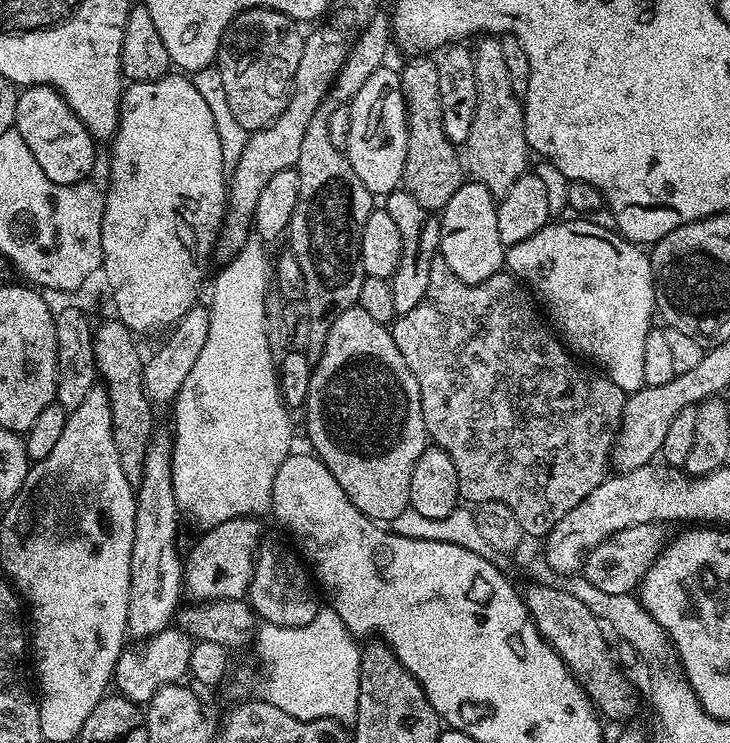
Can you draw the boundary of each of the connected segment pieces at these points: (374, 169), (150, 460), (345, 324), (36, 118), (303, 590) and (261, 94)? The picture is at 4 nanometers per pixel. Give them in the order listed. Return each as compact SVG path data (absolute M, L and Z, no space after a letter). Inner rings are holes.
M382 66L374 74L370 74L370 78L366 78L366 86L362 86L362 90L358 90L356 97L350 102L348 108L350 114L350 138L348 139L347 153L350 166L354 166L354 174L358 174L358 179L362 182L362 186L366 186L366 190L372 192L373 197L386 198L391 192L397 191L401 187L404 178L404 167L406 166L406 146L408 145L408 109L404 102L404 91L400 88L400 72L394 70L391 72L388 66Z
M157 431L152 437L150 446L146 450L146 462L142 470L142 482L136 491L136 513L134 514L134 550L130 554L130 606L128 607L128 636L134 638L137 636L140 642L148 639L149 636L156 636L163 628L169 627L173 623L174 617L177 615L178 609L181 607L180 592L185 591L184 587L184 565L182 563L182 548L176 545L176 535L180 532L180 516L182 517L182 509L176 504L174 498L174 482L172 481L172 436L169 433Z
M359 306L347 308L328 325L324 349L315 357L310 378L310 390L302 409L308 427L311 451L327 466L330 474L342 486L350 502L364 516L377 522L391 522L410 507L410 478L414 462L429 447L428 431L422 418L420 387L406 366L406 358L398 350L391 331L374 322Z
M46 84L25 87L16 98L14 131L22 134L22 142L30 146L30 154L34 154L38 166L42 166L42 174L46 174L50 182L82 184L91 177L88 175L96 164L97 141L56 89Z
M291 547L289 548L277 550L276 564L272 560L257 559L246 597L253 612L261 621L277 624L283 628L306 626L306 622L314 622L318 611L317 589L310 579L309 569L302 563L301 557Z
M245 8L224 31L214 64L222 74L234 119L250 134L274 122L288 105L294 70L302 59L302 43L292 28L294 21L273 8Z

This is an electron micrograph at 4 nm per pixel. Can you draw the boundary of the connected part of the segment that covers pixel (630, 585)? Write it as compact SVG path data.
M663 523L639 524L630 526L626 530L618 530L614 535L608 536L591 552L587 553L582 565L582 575L595 586L597 590L603 590L605 594L629 594L639 585L644 578L644 572L660 551L666 547L666 541L670 533Z

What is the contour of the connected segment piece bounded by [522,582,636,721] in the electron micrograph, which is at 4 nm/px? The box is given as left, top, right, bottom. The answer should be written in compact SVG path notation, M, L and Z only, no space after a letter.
M532 582L528 589L523 589L522 595L528 613L532 615L532 620L540 629L540 633L544 635L544 641L556 651L564 665L572 671L572 677L582 685L597 713L605 721L630 719L636 712L636 688L620 673L615 658L608 653L608 644L604 641L606 628L600 619L594 614L590 614L590 609L579 598L574 598L574 594L566 594L562 586L556 585L555 588L552 582Z

